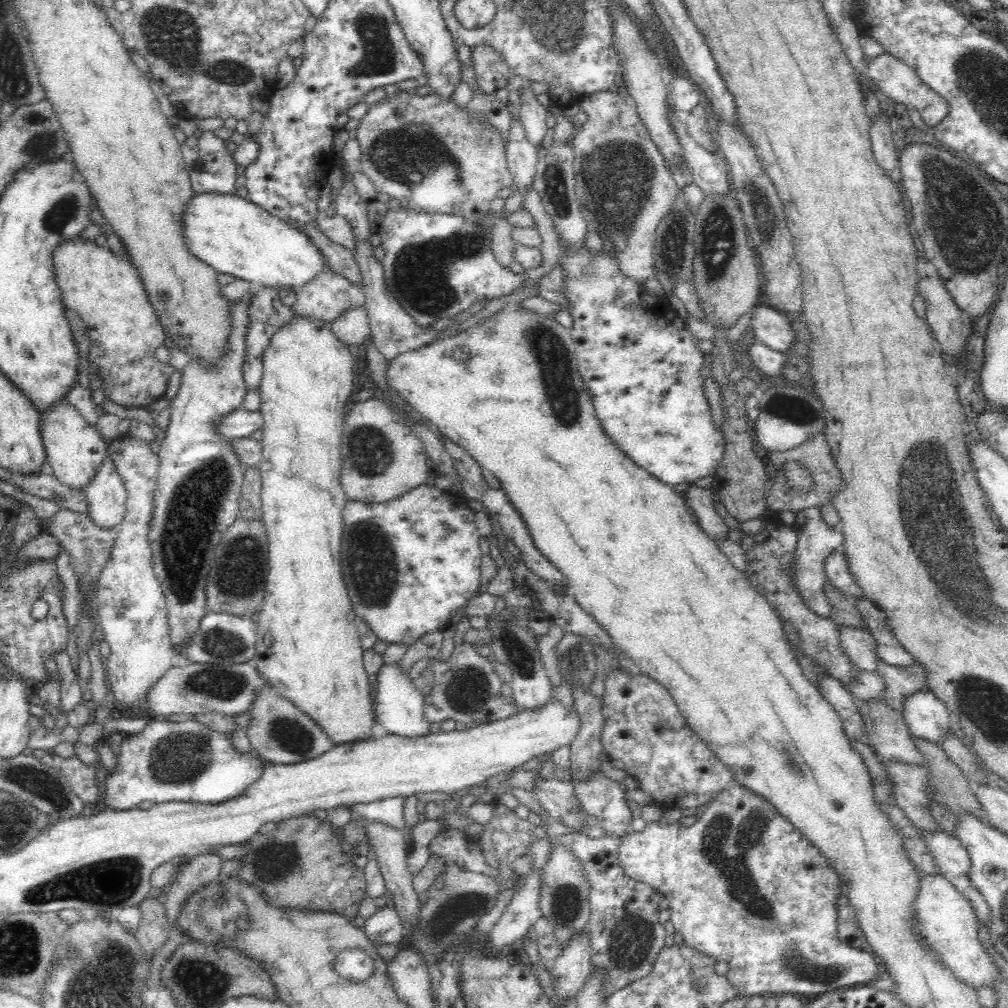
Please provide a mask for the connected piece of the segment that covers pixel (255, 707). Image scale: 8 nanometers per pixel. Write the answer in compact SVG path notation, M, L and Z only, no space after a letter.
M266 679L253 694L252 704L245 711L250 716L250 721L244 731L253 752L260 758L276 764L294 764L320 756L333 747L332 740L322 726L310 718L308 713L303 713L298 706L274 691L269 680Z

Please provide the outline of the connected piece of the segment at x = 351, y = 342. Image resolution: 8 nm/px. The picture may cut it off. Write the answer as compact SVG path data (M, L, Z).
M363 308L346 310L338 320L328 324L332 334L344 346L360 346L371 336L371 328L367 312Z

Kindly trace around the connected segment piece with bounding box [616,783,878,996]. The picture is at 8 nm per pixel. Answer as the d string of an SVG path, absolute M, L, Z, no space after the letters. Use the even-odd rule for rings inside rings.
M739 783L729 790L720 791L714 799L706 804L699 813L699 820L695 824L687 826L681 825L679 821L668 822L663 815L660 815L657 820L647 822L642 830L628 831L616 839L617 857L624 874L628 878L647 884L652 890L659 892L663 898L668 899L671 921L687 946L702 952L705 956L712 956L718 961L725 960L729 963L729 972L726 976L739 991L739 996L778 996L786 993L792 993L796 996L823 995L835 989L871 982L876 979L878 959L868 951L843 946L837 938L836 900L840 898L840 893L843 893L843 886L841 886L837 874L827 864L825 856L817 852L809 843L810 840L802 838L793 825L782 818L769 802L742 788Z

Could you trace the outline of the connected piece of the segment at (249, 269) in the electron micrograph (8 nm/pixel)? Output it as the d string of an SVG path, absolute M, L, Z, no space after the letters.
M195 193L184 219L190 253L219 273L248 280L254 286L298 289L316 280L324 270L331 270L320 247L304 231L235 193Z

